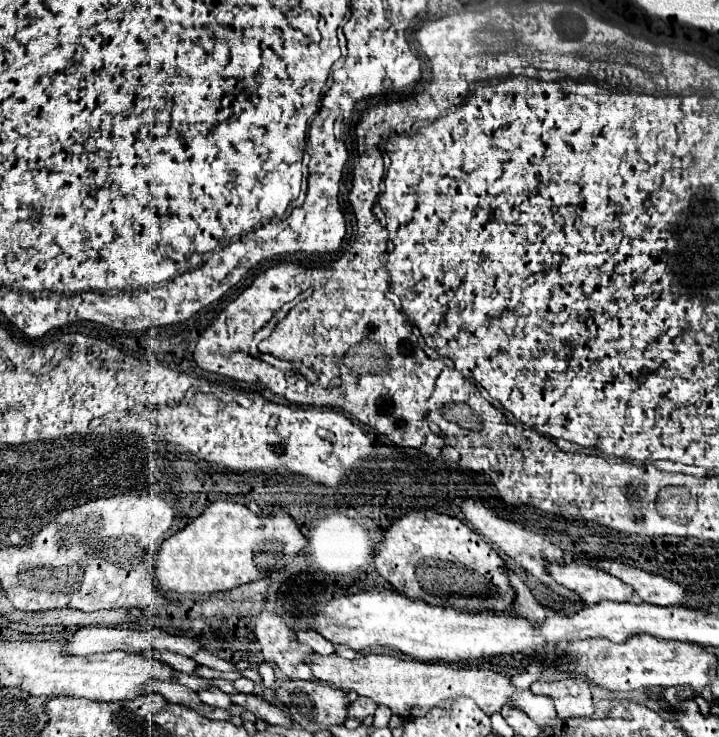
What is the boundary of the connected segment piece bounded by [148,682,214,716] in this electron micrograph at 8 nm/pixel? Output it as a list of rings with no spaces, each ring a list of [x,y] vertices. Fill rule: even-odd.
[[[152,682],[148,684],[148,692],[158,692],[162,694],[168,702],[174,702],[174,704],[184,704],[184,706],[190,706],[190,708],[196,708],[202,716],[208,716],[214,708],[210,708],[208,704],[202,704],[198,694],[188,690],[186,686],[178,684],[178,682],[172,682],[172,684],[158,684],[158,682]]]

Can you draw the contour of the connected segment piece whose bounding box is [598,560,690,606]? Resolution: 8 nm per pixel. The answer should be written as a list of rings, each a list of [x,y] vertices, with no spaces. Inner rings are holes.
[[[608,560],[598,562],[598,568],[610,572],[610,574],[618,576],[622,582],[630,584],[642,602],[650,602],[650,604],[658,604],[658,606],[682,606],[682,604],[688,604],[688,600],[690,600],[690,594],[686,592],[686,588],[682,588],[680,584],[676,584],[668,578],[650,574],[646,570],[624,566],[618,562],[608,562]]]

